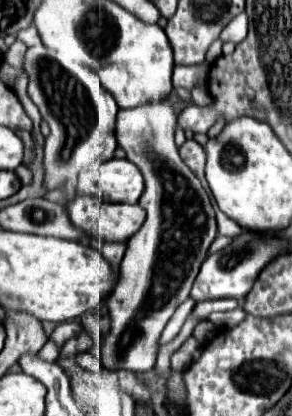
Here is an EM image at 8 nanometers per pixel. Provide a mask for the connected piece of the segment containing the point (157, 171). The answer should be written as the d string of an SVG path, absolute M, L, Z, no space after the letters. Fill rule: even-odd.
M172 95L156 105L122 109L116 121L118 145L126 151L126 159L140 169L146 183L138 201L146 211L146 221L126 243L120 281L108 297L112 321L126 321L126 355L118 347L118 369L136 373L154 369L158 337L176 307L188 299L208 247L218 235L210 199L198 177L182 163L174 143L176 117L172 103L176 101L178 97Z

